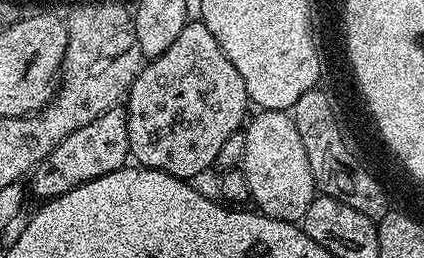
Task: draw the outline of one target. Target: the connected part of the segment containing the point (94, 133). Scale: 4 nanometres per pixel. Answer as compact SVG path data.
M117 105L101 112L97 120L89 120L85 128L77 128L77 132L65 136L65 140L35 167L29 178L31 190L39 200L60 198L81 184L89 184L89 180L97 180L97 176L109 176L109 172L123 169L128 165L130 153L127 112L122 105Z

